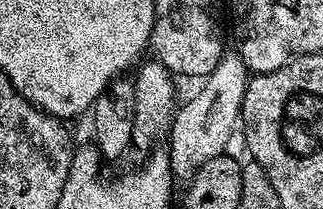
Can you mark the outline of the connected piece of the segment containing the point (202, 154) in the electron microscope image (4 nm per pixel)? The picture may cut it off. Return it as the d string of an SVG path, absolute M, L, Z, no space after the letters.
M229 51L222 56L221 62L209 76L200 82L201 90L174 112L173 120L167 130L169 163L173 166L173 176L188 179L196 169L211 159L222 156L233 137L241 116L241 104L248 85L250 72L243 59L236 52Z

